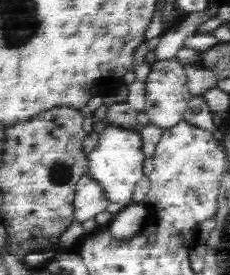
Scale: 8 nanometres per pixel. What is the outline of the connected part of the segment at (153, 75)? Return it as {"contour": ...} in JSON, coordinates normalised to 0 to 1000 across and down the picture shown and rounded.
{"contour":[[[765,204],[674,222],[617,291],[630,353],[626,407],[648,440],[735,465],[800,433],[835,342],[809,309],[804,244]]]}

